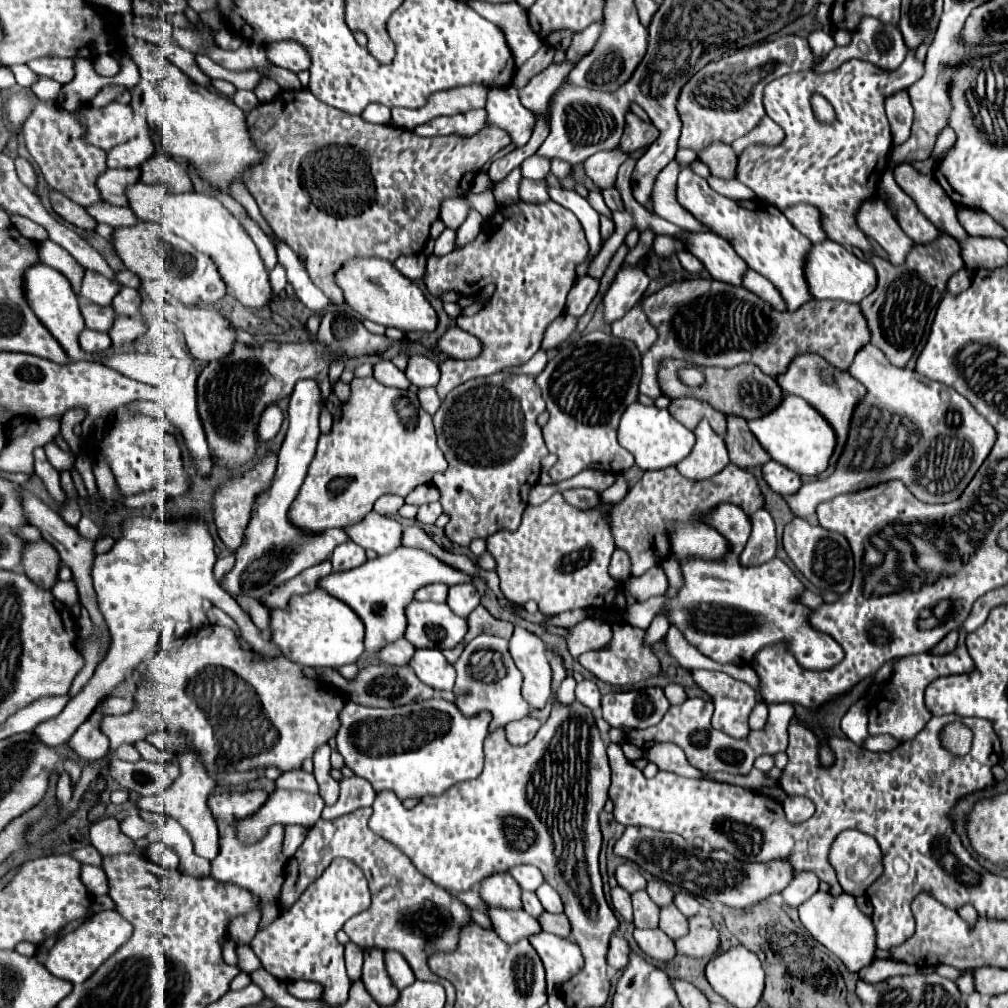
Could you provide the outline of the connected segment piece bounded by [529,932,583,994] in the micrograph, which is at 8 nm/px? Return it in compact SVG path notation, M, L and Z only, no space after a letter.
M537 934L529 938L533 948L539 952L547 972L547 992L557 994L563 982L579 974L583 968L583 956L573 940L559 938L555 934Z

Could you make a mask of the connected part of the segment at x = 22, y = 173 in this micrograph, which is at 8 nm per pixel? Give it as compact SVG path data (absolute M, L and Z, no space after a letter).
M21 156L15 158L15 166L17 166L17 176L19 176L19 180L21 180L29 190L37 192L37 172L33 170L33 166L31 166L25 158L21 158Z

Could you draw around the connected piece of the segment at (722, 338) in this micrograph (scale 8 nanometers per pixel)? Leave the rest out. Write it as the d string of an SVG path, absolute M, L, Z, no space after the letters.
M685 280L641 298L647 320L657 330L657 340L643 356L643 378L639 392L659 398L659 364L665 358L685 360L689 366L733 368L749 362L777 378L801 354L819 354L831 366L847 372L855 354L871 342L871 330L857 304L837 300L813 300L797 312L777 312L743 286L719 280Z

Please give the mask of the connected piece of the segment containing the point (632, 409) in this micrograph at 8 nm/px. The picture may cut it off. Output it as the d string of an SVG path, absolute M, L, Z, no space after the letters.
M641 402L631 404L619 424L619 444L635 456L635 464L641 470L661 470L669 466L677 466L685 460L693 446L695 434L677 422L667 410L659 410L655 406L643 406Z

